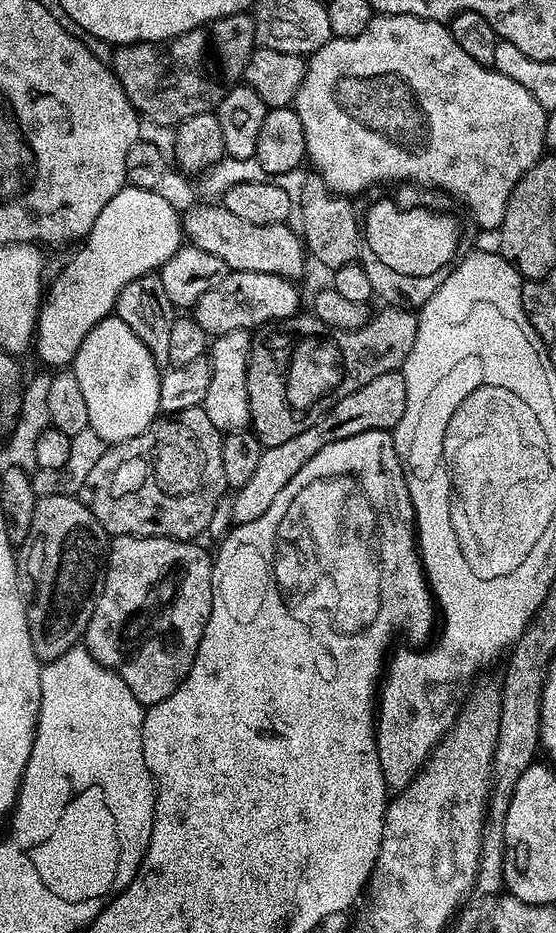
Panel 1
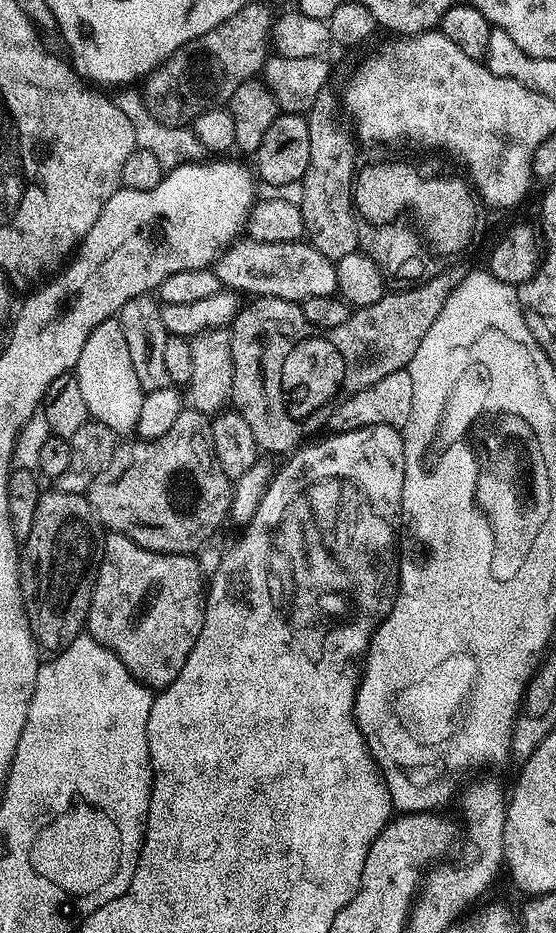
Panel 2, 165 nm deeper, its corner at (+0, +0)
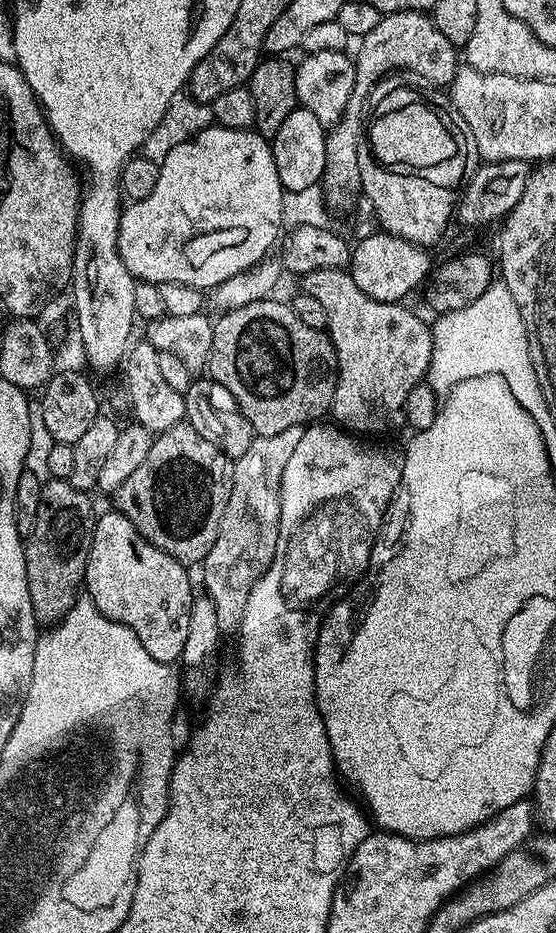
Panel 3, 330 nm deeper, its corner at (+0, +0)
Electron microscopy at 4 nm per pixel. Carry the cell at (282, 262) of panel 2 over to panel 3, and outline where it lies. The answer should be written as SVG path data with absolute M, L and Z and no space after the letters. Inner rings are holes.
M344 268L308 272L302 278L302 290L318 298L326 309L326 331L336 351L336 389L330 409L331 419L345 432L364 438L372 438L368 436L375 432L388 432L400 423L403 425L406 420L406 398L410 398L410 390L414 390L414 386L427 377L432 361L432 329L429 321L415 316L410 309L404 308L408 306L403 303L387 304L362 294L362 290L354 286L354 278Z

